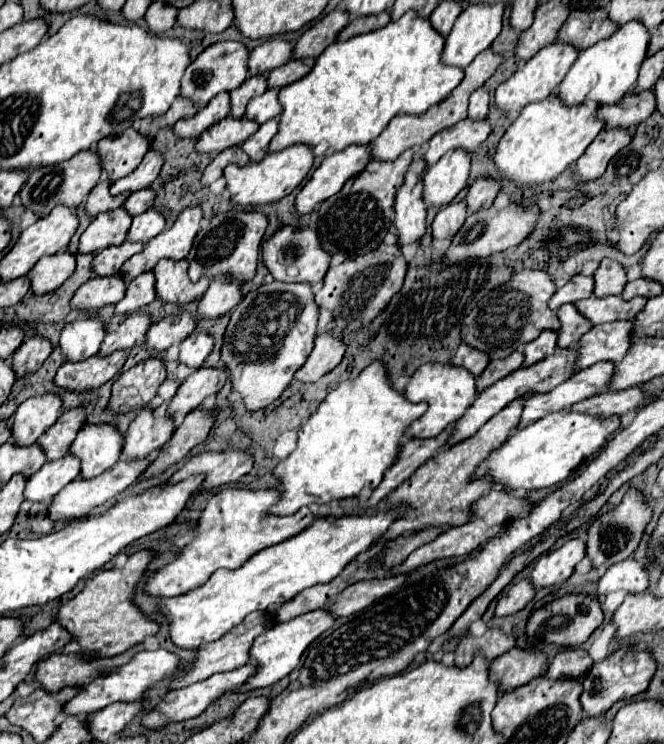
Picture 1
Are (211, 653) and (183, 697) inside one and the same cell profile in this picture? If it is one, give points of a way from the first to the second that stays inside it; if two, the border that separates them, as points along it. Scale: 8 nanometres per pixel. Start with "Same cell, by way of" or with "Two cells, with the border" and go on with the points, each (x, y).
Two cells, with the border (170, 689), (178, 689), (195, 684), (218, 672), (235, 670), (240, 666), (245, 666), (252, 660)

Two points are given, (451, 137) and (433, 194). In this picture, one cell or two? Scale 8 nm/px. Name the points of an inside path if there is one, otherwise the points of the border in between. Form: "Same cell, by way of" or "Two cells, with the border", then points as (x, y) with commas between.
Two cells, with the border (427, 165), (435, 164), (450, 150), (462, 149), (470, 154)

